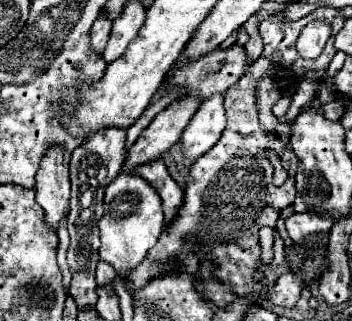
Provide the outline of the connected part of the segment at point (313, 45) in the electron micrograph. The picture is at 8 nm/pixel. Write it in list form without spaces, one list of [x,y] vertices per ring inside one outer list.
[[[315,22],[315,30],[309,30],[309,36],[301,36],[297,40],[297,50],[303,58],[317,58],[329,40],[329,24]]]

